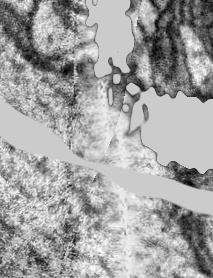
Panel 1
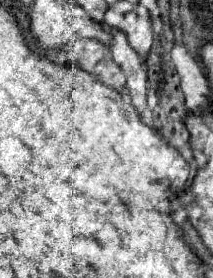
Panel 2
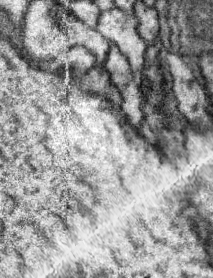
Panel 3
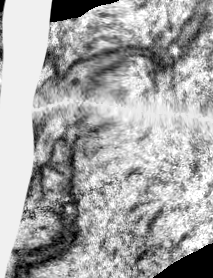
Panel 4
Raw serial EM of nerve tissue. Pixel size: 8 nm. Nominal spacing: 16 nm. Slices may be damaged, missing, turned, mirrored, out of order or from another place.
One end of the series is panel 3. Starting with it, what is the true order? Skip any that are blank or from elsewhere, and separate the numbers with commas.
3, 1, 2, 4

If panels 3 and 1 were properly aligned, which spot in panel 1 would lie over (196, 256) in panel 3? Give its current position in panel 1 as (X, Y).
(188, 261)

